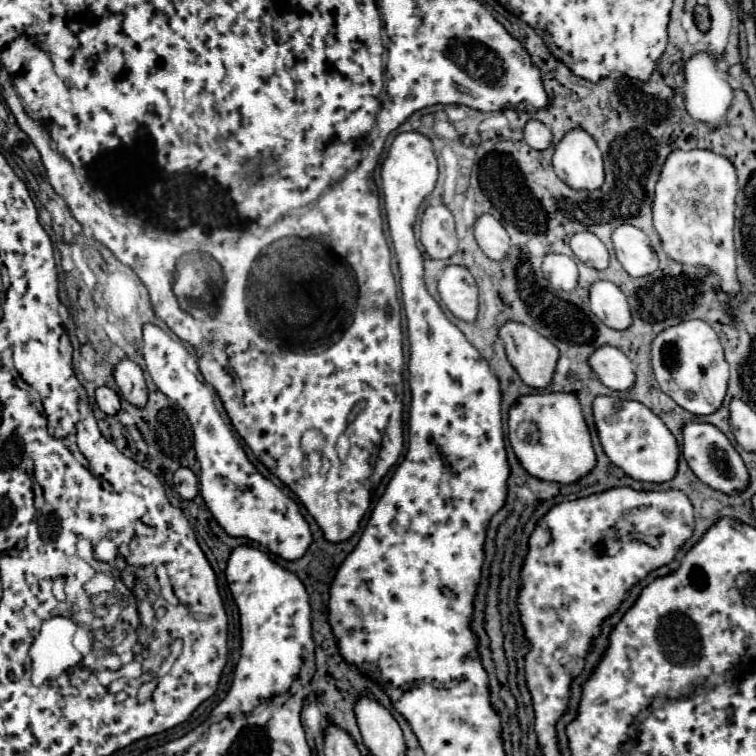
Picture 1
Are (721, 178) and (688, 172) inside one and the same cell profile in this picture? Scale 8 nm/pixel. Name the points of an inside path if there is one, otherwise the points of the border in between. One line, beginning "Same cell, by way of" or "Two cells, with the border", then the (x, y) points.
Same cell, by way of (703, 175)

